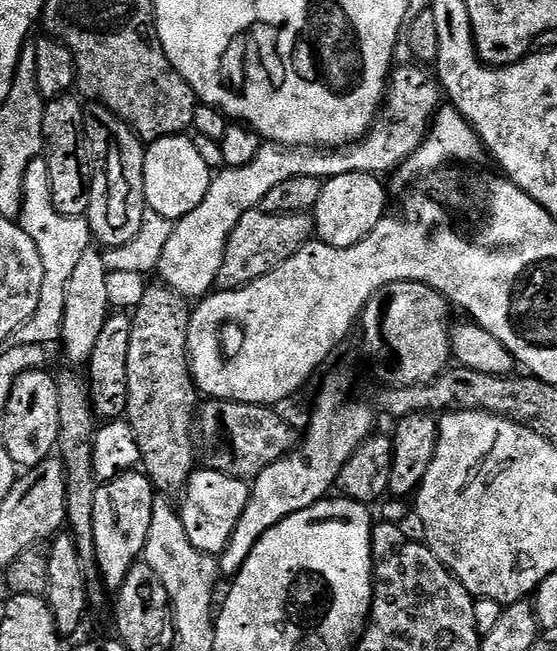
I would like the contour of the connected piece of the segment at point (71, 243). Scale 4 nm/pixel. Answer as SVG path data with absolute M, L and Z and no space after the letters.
M38 155L26 166L26 178L22 178L22 206L18 217L20 227L34 238L38 255L42 257L42 298L38 298L38 310L18 326L13 334L12 344L42 344L51 346L60 340L62 318L66 314L66 286L74 274L82 254L93 243L92 231L84 216L62 214L54 206L54 194L50 190L50 170L48 161Z

